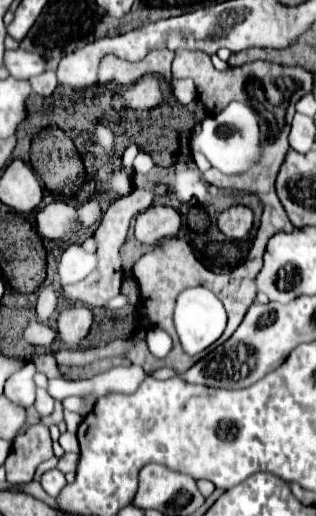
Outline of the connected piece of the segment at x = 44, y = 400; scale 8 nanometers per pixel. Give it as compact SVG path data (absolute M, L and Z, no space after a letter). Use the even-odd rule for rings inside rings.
M42 388L36 389L36 410L42 415L50 415L54 410L54 399Z

